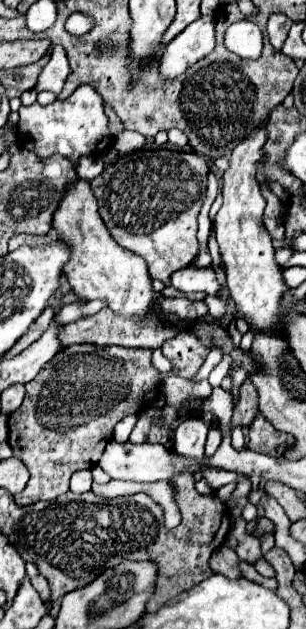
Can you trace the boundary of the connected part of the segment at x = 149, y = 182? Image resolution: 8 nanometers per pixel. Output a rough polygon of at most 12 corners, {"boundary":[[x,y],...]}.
{"boundary":[[161,147],[91,181],[153,279],[199,255],[205,159]]}

